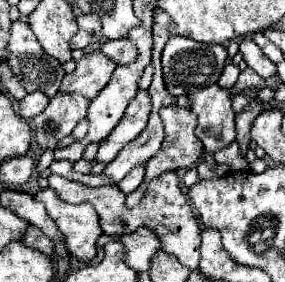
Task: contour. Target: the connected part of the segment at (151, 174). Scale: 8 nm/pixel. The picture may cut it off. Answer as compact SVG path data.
M171 104L161 108L159 115L165 131L163 145L161 145L161 149L157 151L157 155L151 157L151 159L147 161L147 167L145 167L147 173L145 173L144 181L138 189L137 197L140 196L140 198L136 198L136 191L126 196L126 205L128 208L133 208L139 203L142 199L144 190L151 179L155 179L155 177L159 177L161 173L167 173L167 171L175 171L175 169L183 169L183 167L187 169L189 165L197 163L199 157L201 157L201 153L203 153L203 145L201 145L201 141L199 141L197 135L195 135L197 117L195 117L189 109L181 109L181 107Z

